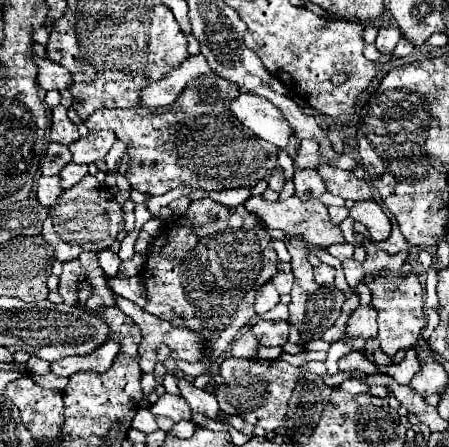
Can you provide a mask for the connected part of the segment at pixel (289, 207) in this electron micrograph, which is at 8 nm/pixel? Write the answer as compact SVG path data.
M295 194L289 196L289 198L283 198L283 200L265 200L263 196L249 196L247 202L245 202L245 208L249 212L255 212L265 224L267 228L277 228L277 230L283 230L287 234L293 234L293 232L301 232L301 236L305 236L305 242L311 244L311 246L331 246L331 244L339 244L339 242L345 242L339 226L333 226L329 224L329 218L327 218L327 208L319 202L319 200L299 200Z

